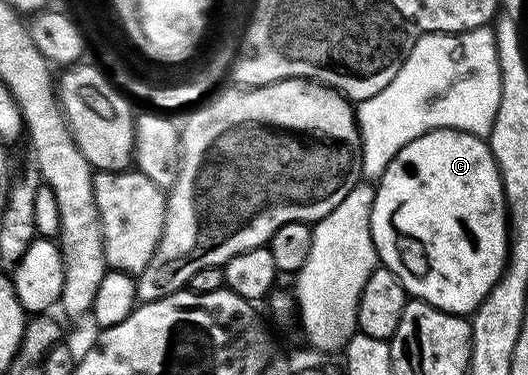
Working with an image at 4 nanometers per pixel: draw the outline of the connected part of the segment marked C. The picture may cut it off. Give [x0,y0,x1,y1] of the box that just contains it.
[372,128,509,316]

